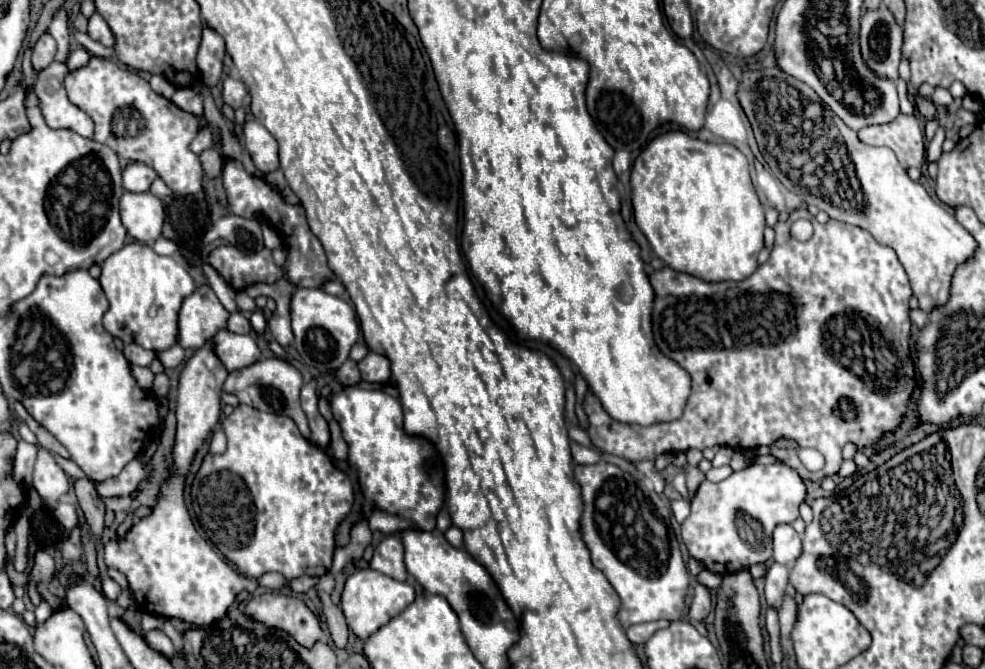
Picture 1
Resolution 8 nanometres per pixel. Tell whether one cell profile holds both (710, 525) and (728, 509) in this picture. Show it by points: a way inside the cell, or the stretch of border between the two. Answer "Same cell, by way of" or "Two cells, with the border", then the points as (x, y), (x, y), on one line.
Same cell, by way of (723, 522)

